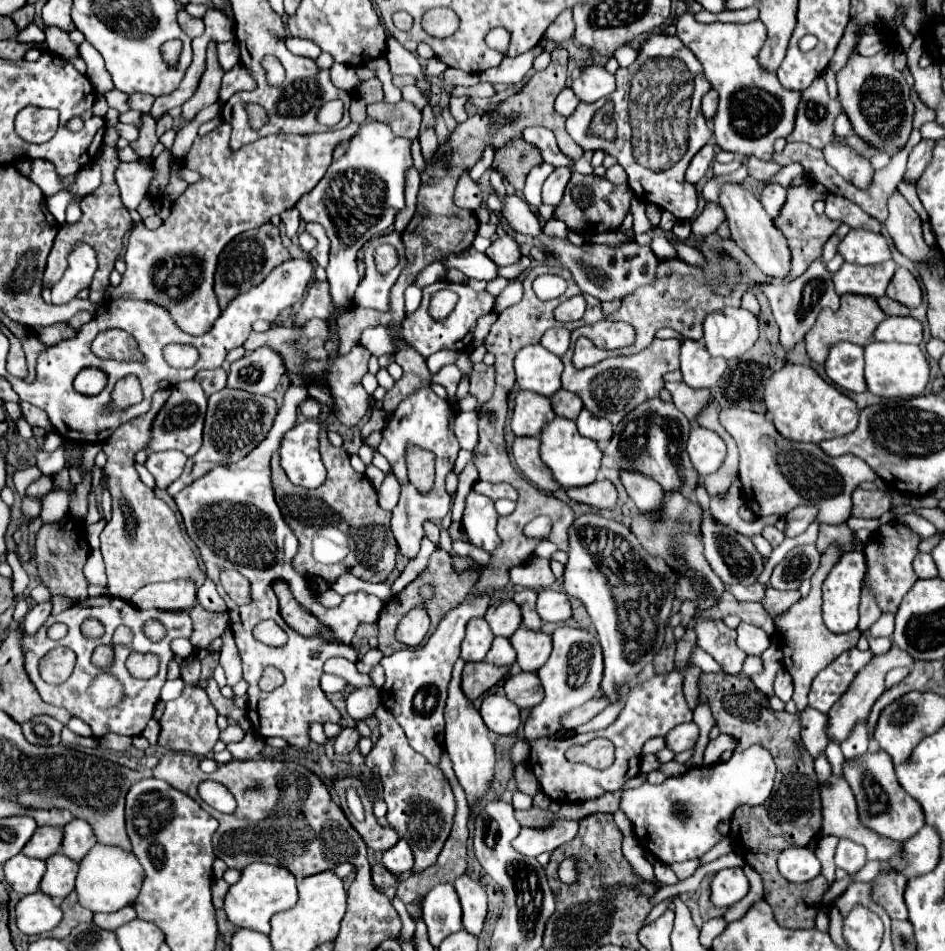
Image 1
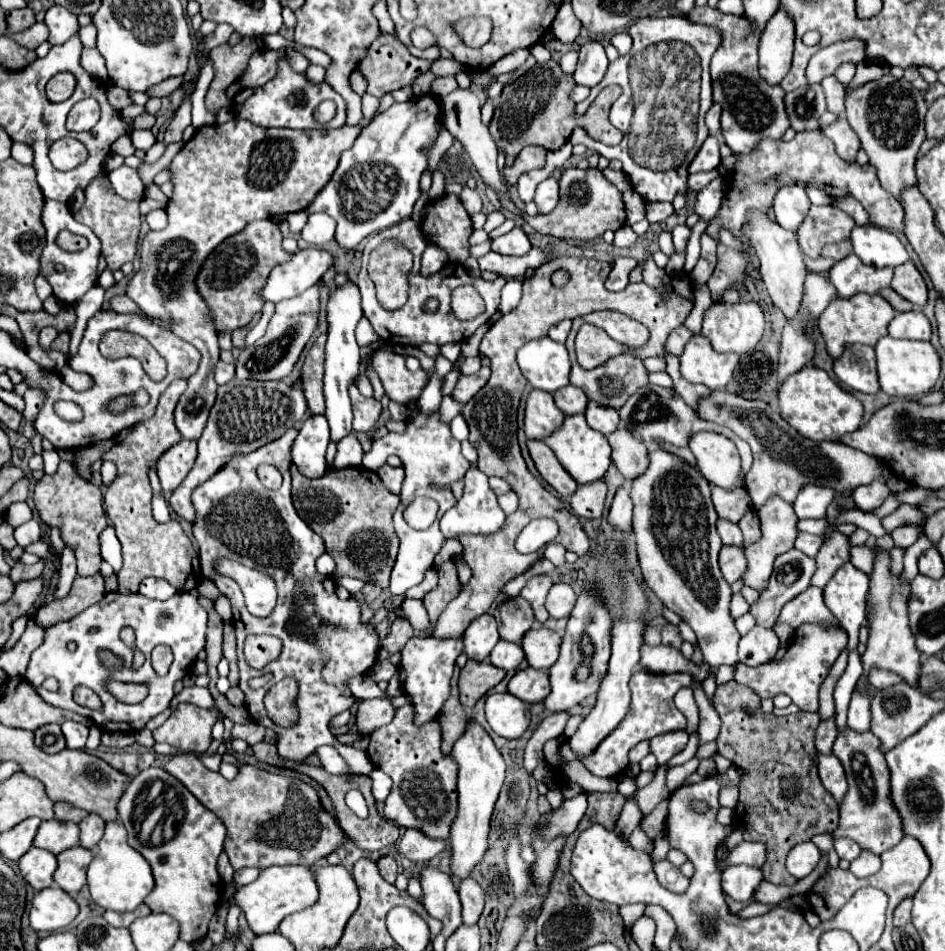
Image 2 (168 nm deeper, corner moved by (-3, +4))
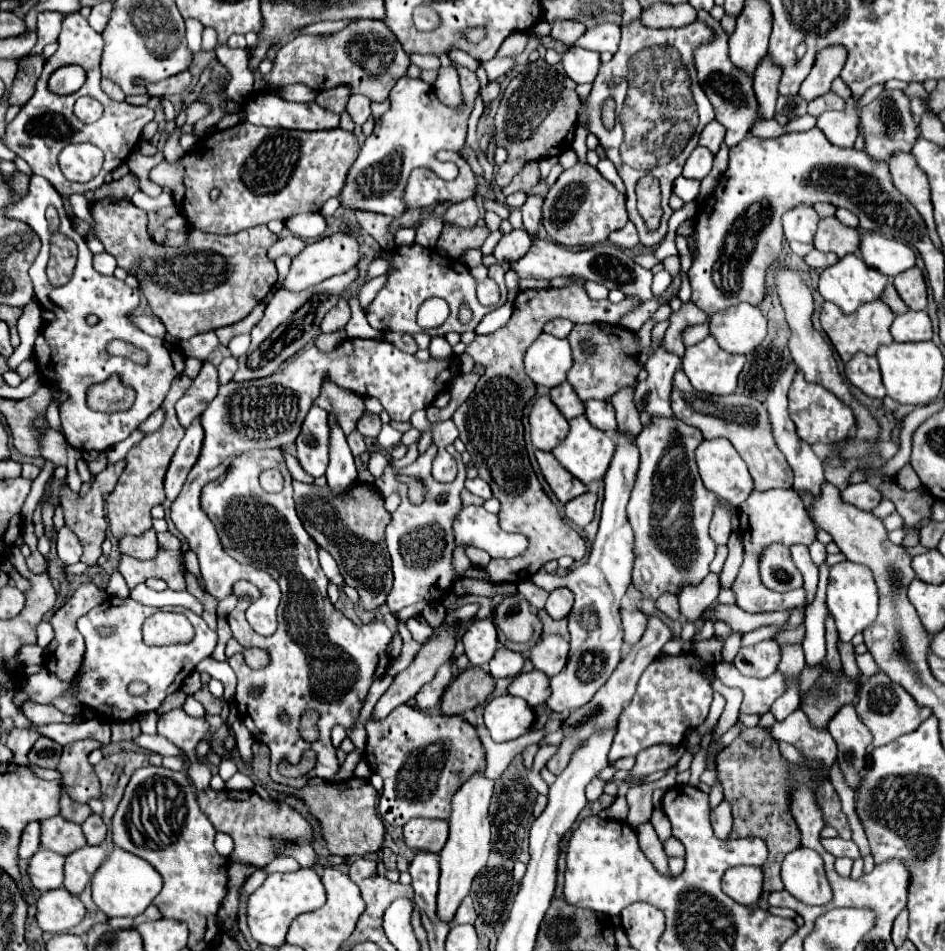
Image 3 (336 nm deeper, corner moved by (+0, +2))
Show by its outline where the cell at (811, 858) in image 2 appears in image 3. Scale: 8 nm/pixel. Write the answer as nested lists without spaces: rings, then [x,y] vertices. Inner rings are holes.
[[[806,847],[790,851],[782,863],[782,881],[786,891],[808,905],[824,905],[830,899],[822,857]]]

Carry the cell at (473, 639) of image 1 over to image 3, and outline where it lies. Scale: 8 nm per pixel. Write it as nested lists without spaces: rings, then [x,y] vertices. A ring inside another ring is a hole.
[[[474,619],[470,629],[464,633],[462,643],[470,663],[476,667],[486,667],[498,647],[496,627],[492,619]]]

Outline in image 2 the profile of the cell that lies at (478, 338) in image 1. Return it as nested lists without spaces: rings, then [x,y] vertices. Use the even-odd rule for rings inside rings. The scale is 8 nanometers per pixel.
[[[481,325],[469,339],[467,343],[461,343],[461,355],[469,357],[469,355],[477,355],[479,353],[479,341],[481,341],[481,333],[485,333],[489,329],[489,325]]]

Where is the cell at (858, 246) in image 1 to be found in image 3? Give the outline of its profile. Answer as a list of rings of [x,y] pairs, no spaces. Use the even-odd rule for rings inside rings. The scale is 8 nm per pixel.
[[[868,231],[860,237],[860,253],[868,267],[876,267],[890,277],[910,269],[916,261],[914,251],[906,243],[884,237],[876,231]]]

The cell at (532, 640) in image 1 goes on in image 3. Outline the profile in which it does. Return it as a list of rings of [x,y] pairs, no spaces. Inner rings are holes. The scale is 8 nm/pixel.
[[[546,635],[530,649],[530,661],[534,669],[554,677],[562,671],[568,657],[568,641],[560,635]]]

